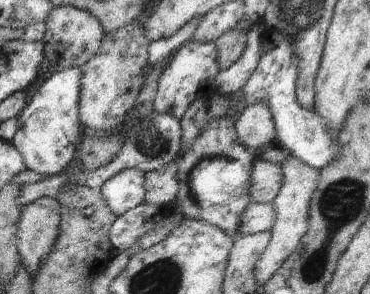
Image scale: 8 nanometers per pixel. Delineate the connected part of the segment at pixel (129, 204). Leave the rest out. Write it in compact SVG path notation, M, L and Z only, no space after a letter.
M136 167L116 173L100 187L104 201L116 217L144 202L144 173Z

